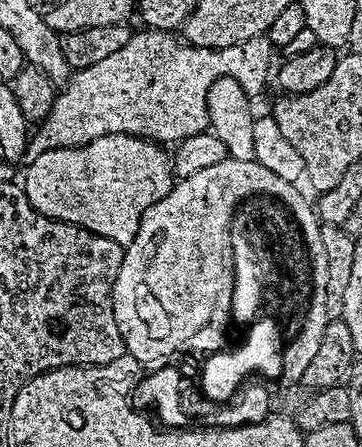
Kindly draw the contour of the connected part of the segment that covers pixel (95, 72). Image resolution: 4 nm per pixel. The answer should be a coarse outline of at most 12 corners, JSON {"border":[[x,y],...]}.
{"border":[[137,30],[71,72],[33,156],[209,130],[219,78],[270,83],[267,34],[222,49]]}

